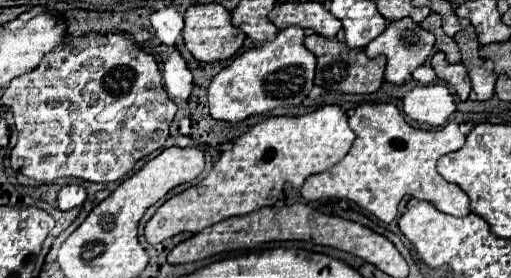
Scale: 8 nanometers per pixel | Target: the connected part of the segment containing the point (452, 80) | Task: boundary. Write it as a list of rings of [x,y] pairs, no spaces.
[[[436,52],[432,58],[432,68],[436,72],[436,76],[444,82],[448,82],[460,100],[466,100],[470,94],[470,78],[468,78],[468,70],[464,64],[450,64],[444,56],[444,52]]]

